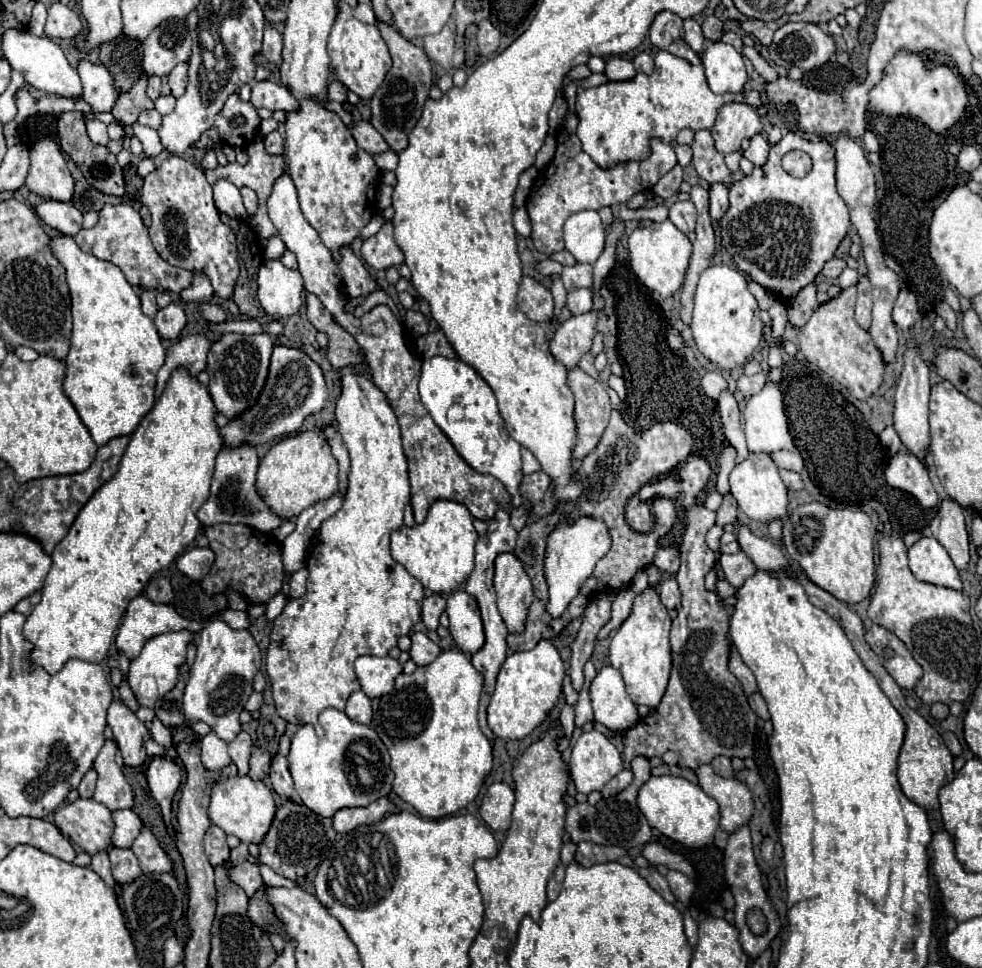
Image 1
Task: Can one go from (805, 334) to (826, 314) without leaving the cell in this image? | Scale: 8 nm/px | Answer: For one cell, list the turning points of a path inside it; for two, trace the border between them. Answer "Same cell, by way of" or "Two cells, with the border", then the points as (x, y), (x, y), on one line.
Same cell, by way of (822, 332)

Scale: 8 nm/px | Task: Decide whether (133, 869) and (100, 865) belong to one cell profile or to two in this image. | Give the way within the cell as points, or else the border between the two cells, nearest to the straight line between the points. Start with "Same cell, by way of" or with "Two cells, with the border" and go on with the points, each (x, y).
Two cells, with the border (108, 851), (112, 875), (113, 878), (116, 880), (116, 883)

